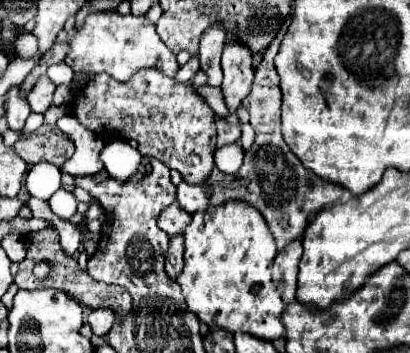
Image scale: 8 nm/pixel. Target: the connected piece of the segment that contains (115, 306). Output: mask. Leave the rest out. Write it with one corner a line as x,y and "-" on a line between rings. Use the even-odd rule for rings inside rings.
26,248
26,258
20,262
20,270
16,274
16,286
24,288
24,290
36,290
36,288
46,288
46,286
48,288
60,286
60,290
64,290
66,294
70,294
72,298
76,298
80,304
90,306
90,308
112,308
116,314
126,312
132,306
132,298
130,298
130,292
126,288
96,282
86,270
80,268
78,260
74,256
68,256
62,248
-
38,260
50,260
50,262
56,264
56,272
54,272
52,278
48,278
48,280
36,280
34,276
30,276
30,270
32,270
32,266

